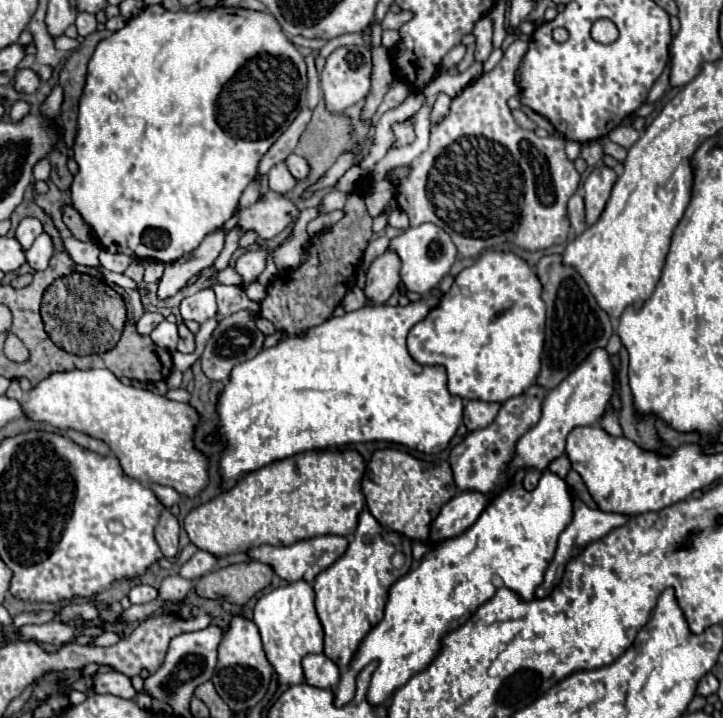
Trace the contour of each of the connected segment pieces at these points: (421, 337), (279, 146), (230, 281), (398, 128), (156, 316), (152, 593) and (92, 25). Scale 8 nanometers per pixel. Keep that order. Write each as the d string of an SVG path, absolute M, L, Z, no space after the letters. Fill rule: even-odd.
M486 251L470 267L456 275L450 291L440 297L440 303L410 329L408 351L420 365L440 365L446 369L450 395L504 403L536 383L544 349L544 327L546 305L542 301L542 283L534 267L514 253ZM462 289L468 289L470 295L462 295Z
M304 107L304 109L298 113L298 117L292 121L292 125L290 125L290 127L278 137L278 141L268 149L268 153L262 157L262 161L260 161L260 165L258 165L256 181L260 181L260 177L262 177L264 173L268 173L270 167L274 167L276 163L284 161L284 159L294 151L294 147L296 147L296 143L298 143L298 139L300 139L300 135L302 135L302 131L306 129L306 125L308 125L308 121L310 121L310 115L312 115L312 111L310 111L308 107Z
M228 266L226 269L216 273L216 279L220 284L223 285L236 285L244 286L242 278L233 267Z
M406 119L406 121L400 121L400 123L394 123L392 125L392 131L394 131L394 145L392 147L404 147L404 145L410 145L416 135L414 135L414 119Z
M148 311L148 313L144 313L144 315L140 317L140 321L136 323L138 333L140 333L140 335L150 335L150 331L152 331L160 321L164 321L164 315L162 315L162 313L158 313L158 311Z
M136 585L136 587L132 587L130 589L130 593L128 593L128 597L130 597L130 603L150 603L152 599L156 599L156 595L158 595L158 591L154 589L154 587L150 587L150 585Z
M78 13L74 25L78 27L78 35L86 37L86 35L96 31L96 17L92 13Z

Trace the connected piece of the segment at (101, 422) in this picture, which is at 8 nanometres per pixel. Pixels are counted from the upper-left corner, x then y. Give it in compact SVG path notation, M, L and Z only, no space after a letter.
M108 369L54 373L28 393L28 399L22 401L22 409L34 421L46 421L58 429L76 429L106 441L112 453L118 457L124 473L136 481L142 481L144 485L160 483L160 485L174 487L182 495L196 497L202 489L206 489L210 481L208 457L194 447L194 433L200 421L200 413L190 403L178 403L168 399L166 395L124 385Z

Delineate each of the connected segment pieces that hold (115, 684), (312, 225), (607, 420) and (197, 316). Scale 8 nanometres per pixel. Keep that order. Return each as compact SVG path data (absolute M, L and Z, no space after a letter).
M108 671L108 673L94 673L94 691L96 693L112 693L116 697L122 699L134 699L136 697L136 689L132 687L130 679L122 673L116 671Z
M334 211L334 213L328 213L328 215L320 215L320 217L316 217L314 221L308 223L308 235L312 238L325 229L330 228L336 221L338 221L338 219L340 219L340 217L342 217L340 211Z
M608 409L604 415L602 415L602 421L600 421L602 429L608 431L610 435L622 435L622 429L618 425L618 415L614 409Z
M202 289L190 297L184 297L180 303L180 315L184 321L204 323L216 315L216 295L212 289Z

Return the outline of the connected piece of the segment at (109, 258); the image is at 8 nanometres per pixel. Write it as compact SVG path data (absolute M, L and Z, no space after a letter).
M102 251L100 253L100 265L108 271L116 271L116 273L124 273L126 267L136 261L136 257L132 255L124 255L124 253L110 253L110 251Z

